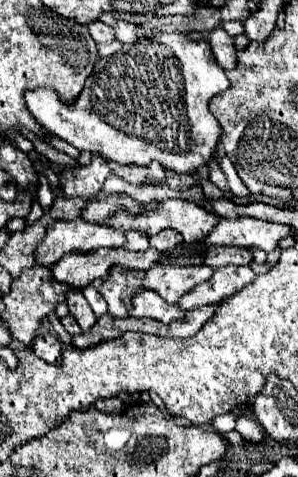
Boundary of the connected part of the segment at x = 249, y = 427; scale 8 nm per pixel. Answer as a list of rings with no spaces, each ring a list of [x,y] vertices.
[[[238,415],[238,419],[236,419],[236,431],[242,435],[244,441],[248,441],[252,445],[264,445],[264,441],[266,441],[264,433],[262,433],[262,427],[256,421],[248,419],[248,417]]]

